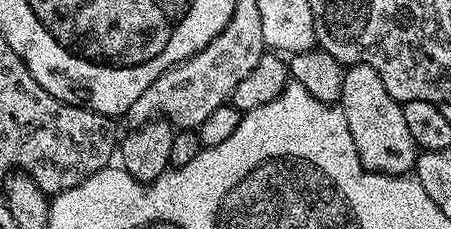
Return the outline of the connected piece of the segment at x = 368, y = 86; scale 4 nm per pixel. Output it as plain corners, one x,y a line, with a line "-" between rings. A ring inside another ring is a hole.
366,64
347,67
338,105
346,116
350,136
354,136
354,148
365,170
404,176
415,167
418,151
406,125
404,107
386,92
386,84
382,84
382,76
374,68

